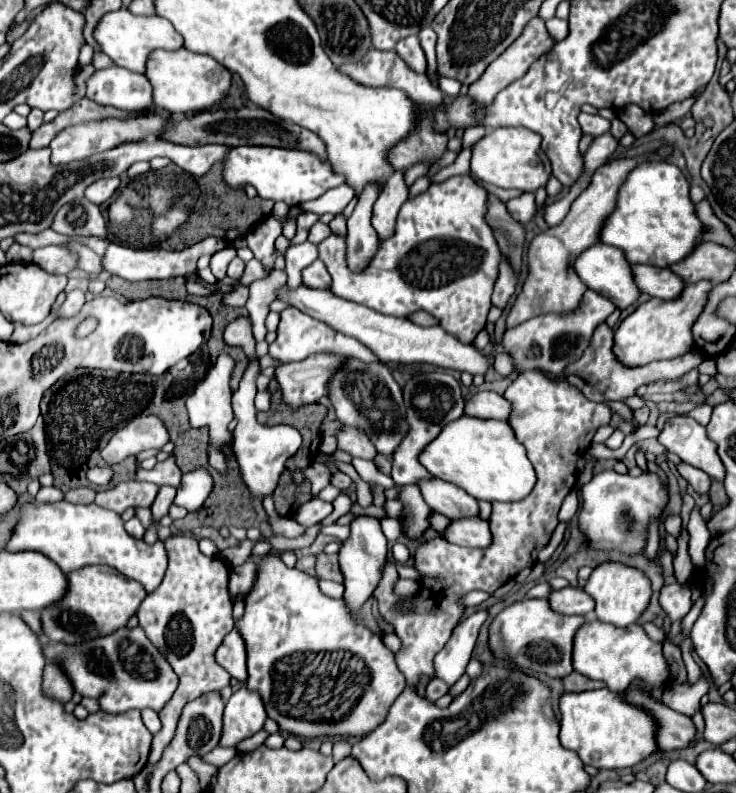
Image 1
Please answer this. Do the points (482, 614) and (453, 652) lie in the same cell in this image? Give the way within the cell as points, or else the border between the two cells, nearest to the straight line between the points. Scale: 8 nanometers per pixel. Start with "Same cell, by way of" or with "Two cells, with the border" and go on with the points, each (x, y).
Same cell, by way of (464, 634)

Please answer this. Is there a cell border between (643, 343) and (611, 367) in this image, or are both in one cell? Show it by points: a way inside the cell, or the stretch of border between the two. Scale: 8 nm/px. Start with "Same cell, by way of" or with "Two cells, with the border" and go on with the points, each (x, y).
Two cells, with the border (614, 329), (614, 353), (624, 365), (629, 365), (630, 367), (644, 366), (654, 361), (672, 360), (674, 357), (685, 355), (693, 350)

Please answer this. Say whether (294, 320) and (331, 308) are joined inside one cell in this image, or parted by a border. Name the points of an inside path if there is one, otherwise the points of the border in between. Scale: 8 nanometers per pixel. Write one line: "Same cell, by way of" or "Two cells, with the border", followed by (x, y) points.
Two cells, with the border (291, 309), (303, 311), (310, 315), (310, 317), (323, 321), (332, 329), (344, 333), (344, 335), (355, 337), (367, 347), (367, 350)

